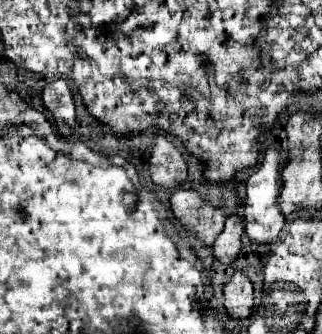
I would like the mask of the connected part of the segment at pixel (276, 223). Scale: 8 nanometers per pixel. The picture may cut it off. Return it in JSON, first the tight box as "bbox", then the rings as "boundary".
{"bbox":[245,146,285,244],"boundary":[[[271,146],[267,152],[265,152],[265,160],[263,164],[259,166],[257,174],[251,174],[249,180],[247,180],[247,202],[245,202],[245,232],[247,236],[251,238],[251,242],[255,244],[269,244],[273,242],[283,224],[285,224],[285,218],[283,214],[279,212],[277,204],[275,204],[275,198],[279,194],[279,174],[283,170],[283,160],[281,160],[281,150],[277,150],[275,146]]]}

